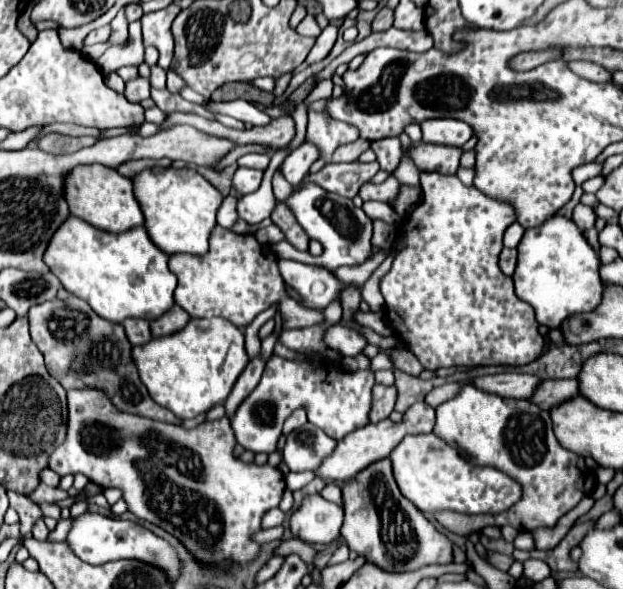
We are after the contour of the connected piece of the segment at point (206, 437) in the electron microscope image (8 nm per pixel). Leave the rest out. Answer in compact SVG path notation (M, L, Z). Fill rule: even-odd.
M93 388L69 390L67 402L67 436L65 442L59 444L49 456L51 470L55 470L59 476L81 472L101 488L121 488L123 498L129 504L129 512L173 534L199 564L223 568L225 562L245 564L257 560L261 544L253 540L253 534L261 530L263 514L279 506L285 492L285 476L271 464L259 466L255 462L243 462L239 456L235 456L233 450L237 440L225 416L221 420L203 422L197 428L185 430L175 424L125 414L113 406L105 392Z

